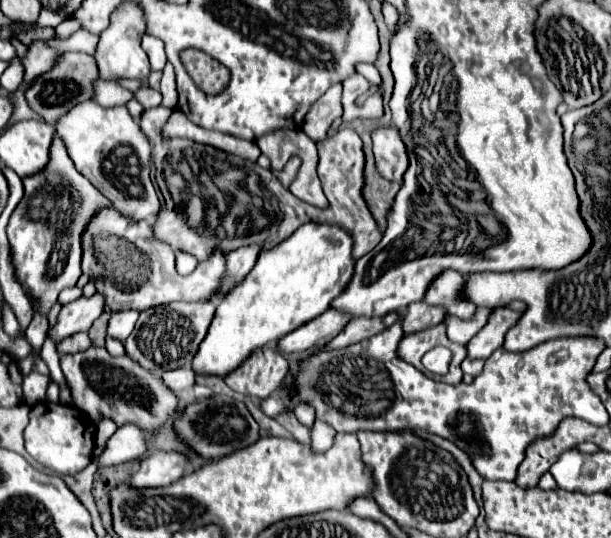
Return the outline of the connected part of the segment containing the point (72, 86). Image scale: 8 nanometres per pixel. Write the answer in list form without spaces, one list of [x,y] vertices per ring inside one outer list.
[[[67,52],[65,60],[59,60],[55,64],[55,70],[49,70],[47,74],[43,74],[43,82],[41,82],[41,118],[47,124],[57,124],[59,118],[69,112],[73,106],[91,100],[95,90],[93,84],[97,80],[97,66],[95,66],[95,58],[83,52]]]

